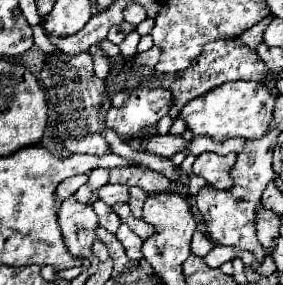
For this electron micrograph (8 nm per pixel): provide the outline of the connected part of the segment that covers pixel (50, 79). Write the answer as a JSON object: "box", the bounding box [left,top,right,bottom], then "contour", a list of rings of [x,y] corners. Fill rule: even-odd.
{"box":[39,50,109,156],"contour":[[[61,50],[47,54],[43,70],[39,74],[39,84],[47,94],[49,122],[51,126],[57,126],[57,134],[63,146],[69,152],[77,152],[77,154],[93,154],[93,156],[107,154],[109,144],[101,134],[99,110],[103,106],[103,100],[109,98],[109,84],[107,80],[101,80],[95,76],[91,54],[81,52],[75,56],[69,56]]]}

